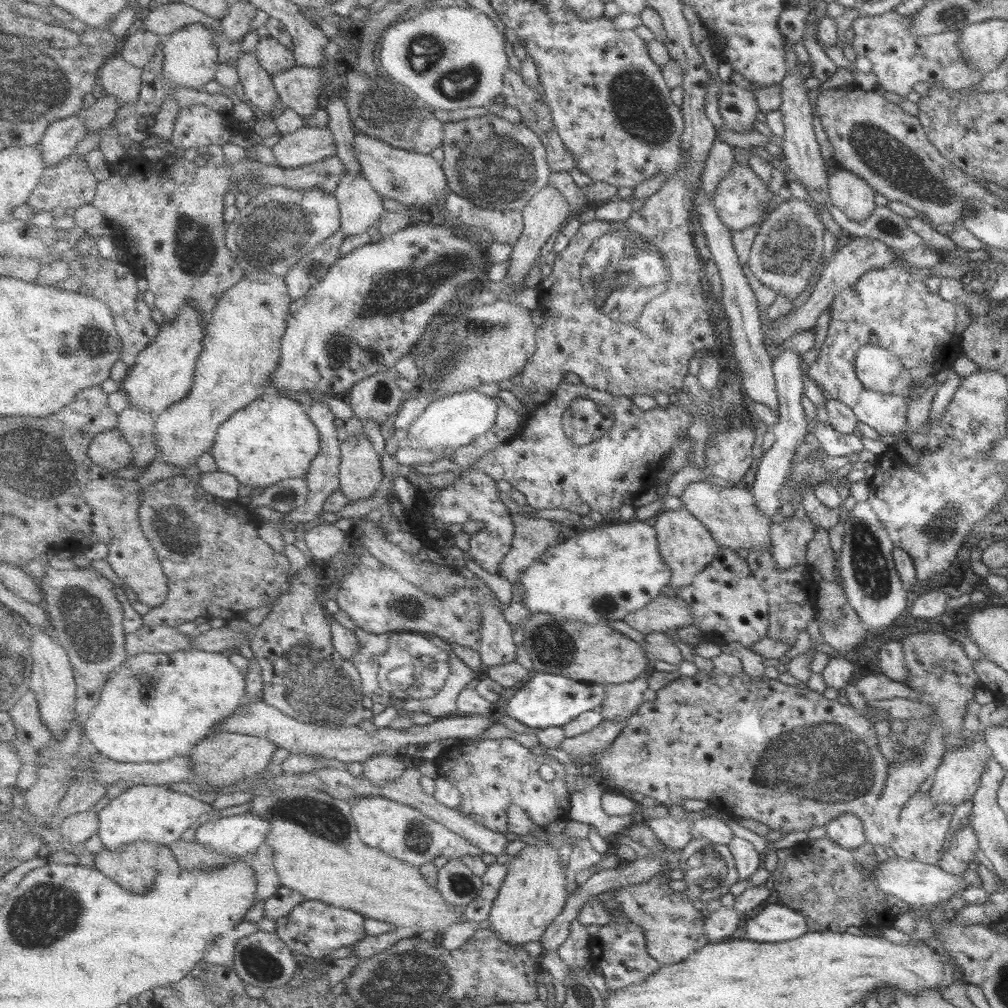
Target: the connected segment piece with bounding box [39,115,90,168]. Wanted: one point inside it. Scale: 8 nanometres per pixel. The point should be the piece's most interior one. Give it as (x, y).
(64, 136)

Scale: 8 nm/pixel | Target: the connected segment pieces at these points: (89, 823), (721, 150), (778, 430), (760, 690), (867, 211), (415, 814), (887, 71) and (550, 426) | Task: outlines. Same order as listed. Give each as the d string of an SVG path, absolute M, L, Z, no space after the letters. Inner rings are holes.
M96 809L74 814L67 818L60 826L63 838L73 845L82 845L88 842L92 836L99 834L101 829L100 812Z
M722 139L714 140L710 154L707 156L706 168L704 168L703 174L703 186L701 187L704 188L709 199L713 200L720 181L728 175L728 172L736 164L732 148L732 145Z
M780 350L779 354L773 359L772 370L779 400L779 421L770 427L772 434L775 434L775 441L771 448L763 454L751 489L755 500L758 501L759 509L763 510L770 518L780 512L780 489L787 479L789 470L791 470L790 463L795 455L795 448L803 442L804 436L808 433L805 414L800 403L800 398L802 398L804 392L803 384L806 379L801 364L801 355L794 353L794 351Z
M713 668L700 670L692 677L682 675L679 679L670 681L657 694L658 698L655 701L646 702L634 716L629 718L628 726L622 734L619 734L616 742L591 762L591 771L604 775L607 785L613 786L619 793L642 793L646 797L658 800L663 806L682 806L685 800L690 799L706 801L718 810L724 808L726 812L740 815L741 818L753 818L766 824L770 830L781 830L785 833L800 830L808 832L813 826L824 827L829 820L844 813L852 813L864 822L868 820L868 815L871 815L869 812L882 796L889 762L878 747L878 735L874 731L874 722L868 720L852 705L841 704L837 699L826 699L824 695L808 687L786 685L778 679L770 679L765 675L752 676L744 671L738 674L724 674Z
M836 169L827 182L830 204L834 204L849 219L859 223L872 214L876 206L875 191L862 178L845 169Z
M364 797L354 803L354 815L359 825L360 836L369 845L385 850L396 858L420 868L438 856L461 858L480 857L485 852L465 836L454 832L445 824L430 818L426 812L411 805L391 800L388 797Z
M892 11L873 18L857 18L851 24L854 38L847 40L856 55L866 57L872 63L872 71L879 81L879 87L900 97L913 92L918 82L927 82L936 88L961 91L983 80L982 76L964 64L958 50L958 32L944 32L914 38L910 32L913 20L910 15L900 15Z
M565 380L547 403L534 409L514 438L482 457L475 468L487 472L494 480L508 481L524 492L531 507L538 510L558 508L582 517L597 511L611 524L621 521L620 508L624 508L626 500L634 501L648 489L660 485L670 450L692 428L692 414L679 401L644 411L628 396ZM579 398L604 403L616 415L614 428L592 444L576 444L563 426L565 412Z

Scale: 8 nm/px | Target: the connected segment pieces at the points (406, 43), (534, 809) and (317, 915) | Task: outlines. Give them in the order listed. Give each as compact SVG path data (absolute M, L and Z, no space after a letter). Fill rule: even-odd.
M462 6L419 9L410 16L399 19L385 32L378 56L389 74L389 80L407 87L408 91L416 94L432 111L448 112L451 120L460 120L463 118L461 111L468 108L490 108L495 104L496 98L504 94L504 79L510 69L506 36L504 32L500 32L498 24L482 10ZM442 50L446 50L444 58L436 62L436 66L426 72L416 72L412 58L426 56L428 62L435 62L442 56ZM470 66L482 70L480 76L468 76L459 82L446 78L452 72L460 72Z
M474 738L474 739L467 739L465 741L458 741L458 743L450 746L445 747L443 749L443 752L439 755L438 758L435 759L437 762L440 774L442 777L447 778L452 782L452 784L455 784L462 792L462 798L464 798L464 803L462 803L461 811L470 818L473 818L475 821L480 822L480 824L484 824L484 826L487 826L488 828L491 828L492 830L500 831L506 833L508 830L508 810L510 810L510 806L512 805L518 805L522 809L525 810L525 812L530 816L531 820L538 824L541 827L546 827L548 824L552 824L552 822L556 822L556 820L564 820L567 817L570 817L571 814L571 808L572 808L572 796L574 794L572 793L572 790L570 790L570 786L568 786L568 780L566 780L566 776L568 776L568 772L566 772L566 766L562 764L562 762L558 761L558 758L555 758L554 756L551 756L550 754L545 755L538 755L534 754L532 752L531 748L528 748L527 745L521 744L518 742L518 740L512 739L512 738L500 738L500 739L481 739L481 738ZM544 764L552 765L555 769L556 776L553 781L544 780L542 778L542 774L540 774L540 768L544 766Z
M310 900L300 903L284 918L277 921L277 932L292 950L317 960L323 960L327 953L355 946L367 935L367 916L351 908L340 908L323 900Z

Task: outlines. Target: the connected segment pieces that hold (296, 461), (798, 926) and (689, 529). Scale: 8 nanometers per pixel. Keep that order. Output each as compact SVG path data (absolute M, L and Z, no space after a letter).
M271 391L252 401L242 411L236 411L232 418L220 427L215 447L210 452L217 458L221 470L237 476L243 485L266 489L274 487L282 480L306 477L322 450L321 432L315 420L309 415L308 406L292 400L286 394Z
M770 904L746 921L744 939L779 943L792 940L809 931L804 912L784 904Z
M685 506L678 510L664 511L660 514L655 528L659 533L660 552L663 554L664 562L671 567L670 587L679 595L680 590L695 584L699 574L704 572L704 567L711 565L712 560L719 553L719 544L704 522Z

